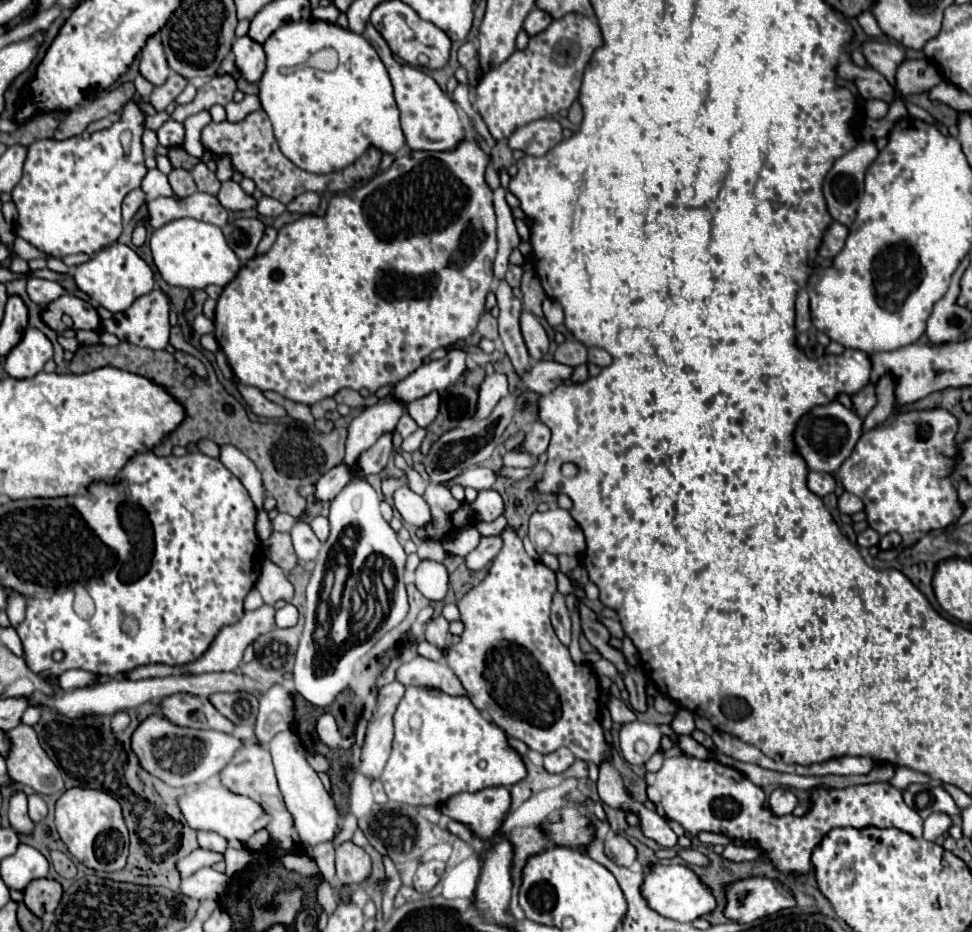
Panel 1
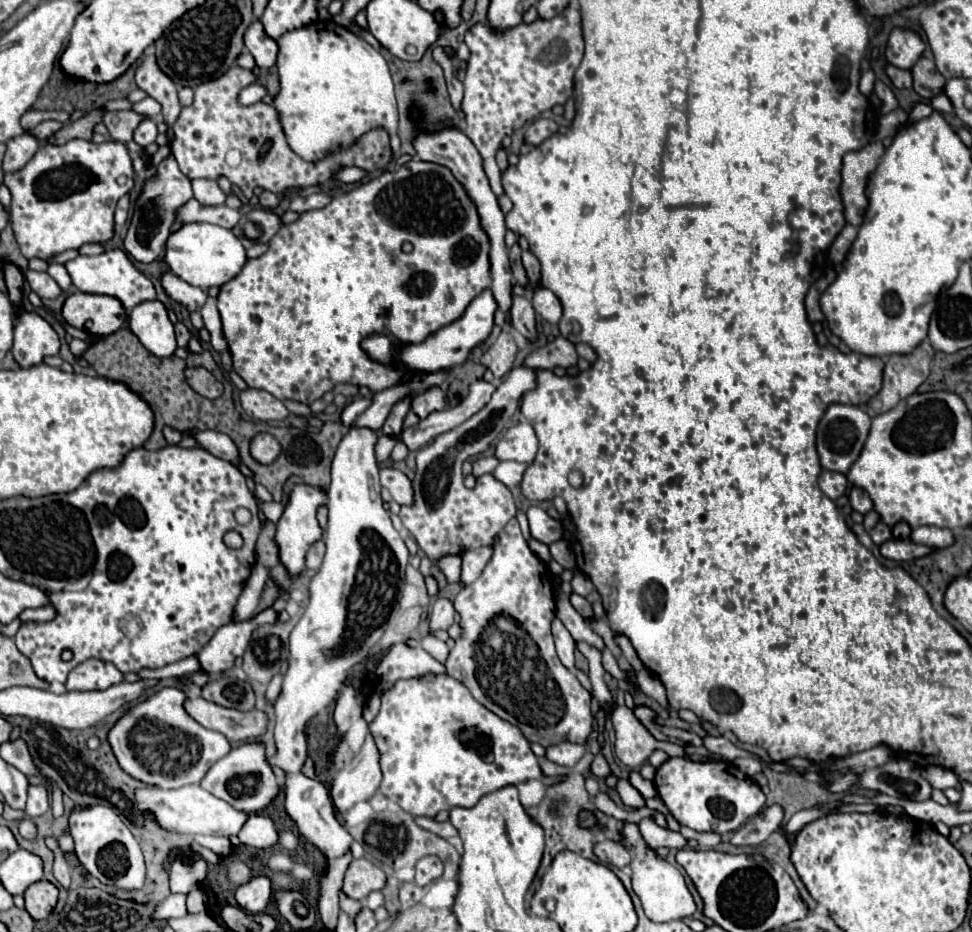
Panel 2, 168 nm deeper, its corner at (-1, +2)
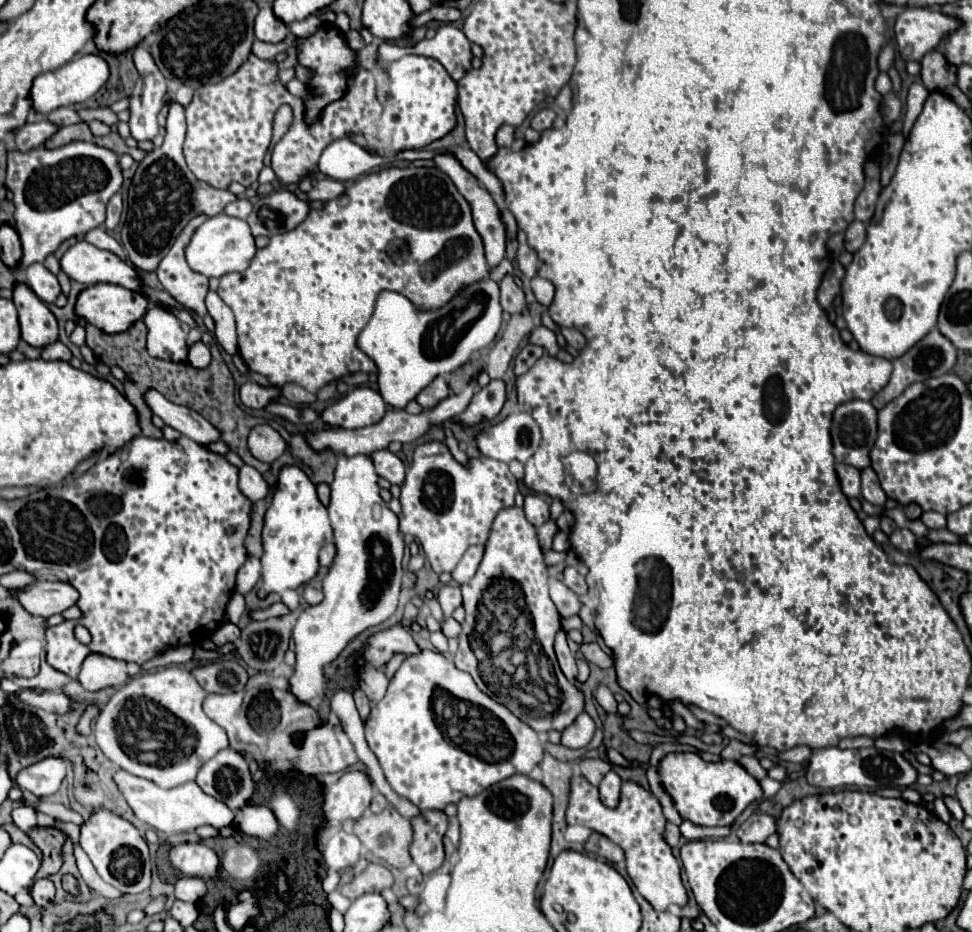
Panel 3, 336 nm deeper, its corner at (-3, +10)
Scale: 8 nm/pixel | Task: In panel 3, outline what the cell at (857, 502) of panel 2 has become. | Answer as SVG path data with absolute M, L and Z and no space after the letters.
M865 468L861 470L861 476L863 476L863 498L871 504L885 504L887 502L887 496L879 484L879 478L875 474L873 468Z

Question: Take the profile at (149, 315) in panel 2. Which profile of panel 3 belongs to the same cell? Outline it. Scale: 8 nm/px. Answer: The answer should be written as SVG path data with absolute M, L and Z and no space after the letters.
M153 306L145 314L147 324L147 350L151 356L171 362L187 360L187 340L179 320L173 312Z

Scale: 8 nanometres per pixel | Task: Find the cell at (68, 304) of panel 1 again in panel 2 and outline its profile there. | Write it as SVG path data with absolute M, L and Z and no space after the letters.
M77 292L67 296L61 316L69 326L95 336L109 336L125 324L125 310L113 296Z

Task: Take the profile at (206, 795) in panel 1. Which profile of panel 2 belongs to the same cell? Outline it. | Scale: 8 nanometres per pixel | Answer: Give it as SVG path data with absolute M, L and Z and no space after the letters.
M189 784L175 790L163 790L163 788L141 788L137 790L137 804L141 808L153 812L157 816L157 822L163 828L169 828L173 832L181 834L215 834L215 836L233 836L239 834L239 830L245 826L249 814L233 808L229 802L215 798L211 792L203 790L199 784Z

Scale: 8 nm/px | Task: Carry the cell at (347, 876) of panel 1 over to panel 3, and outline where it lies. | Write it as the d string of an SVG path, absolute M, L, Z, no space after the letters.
M369 864L363 874L359 874L351 884L345 884L341 888L341 894L347 898L357 898L365 892L383 892L385 888L391 888L393 874L379 864Z

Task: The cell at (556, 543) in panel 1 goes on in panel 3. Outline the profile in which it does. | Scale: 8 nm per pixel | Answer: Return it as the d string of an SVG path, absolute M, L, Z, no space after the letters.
M527 494L525 496L523 510L525 510L527 520L537 528L549 520L549 504L537 494Z

